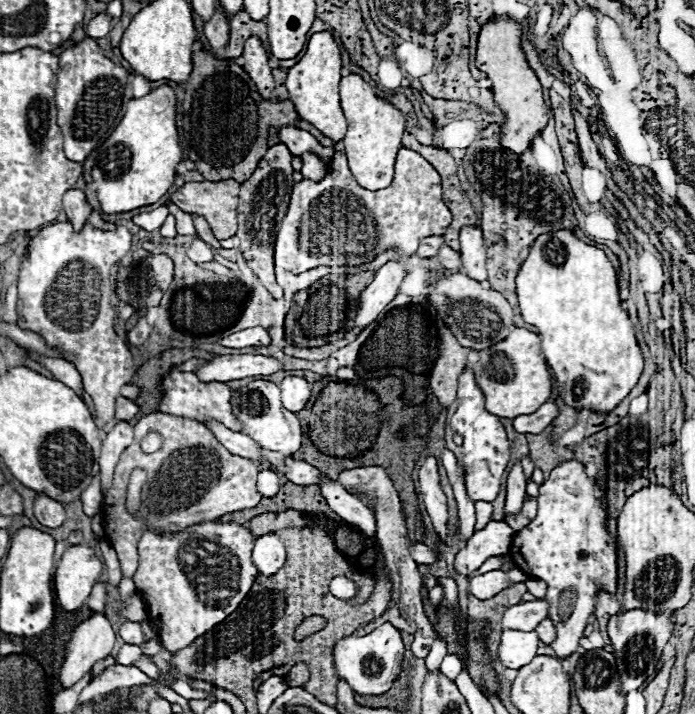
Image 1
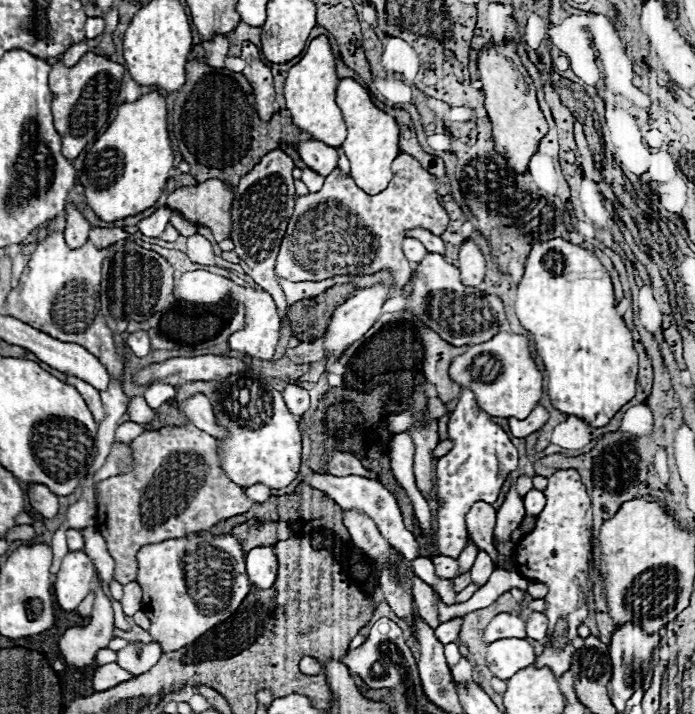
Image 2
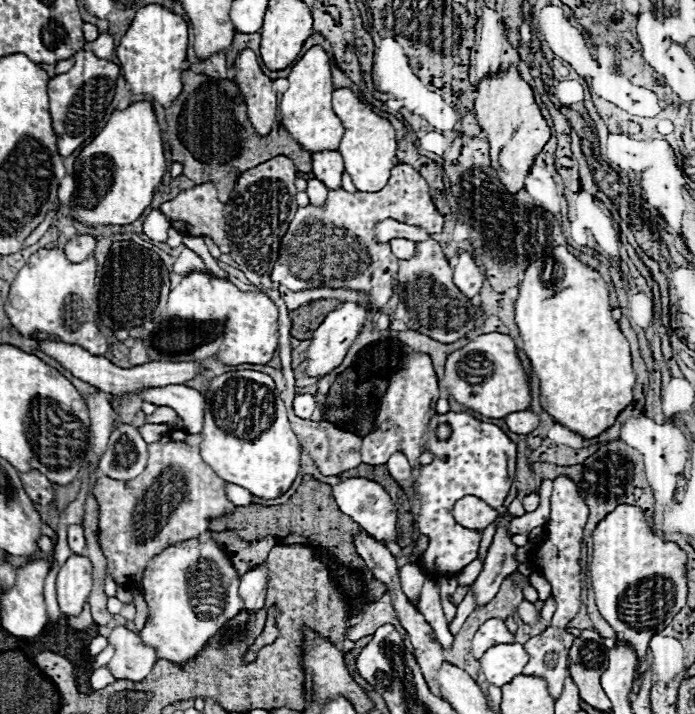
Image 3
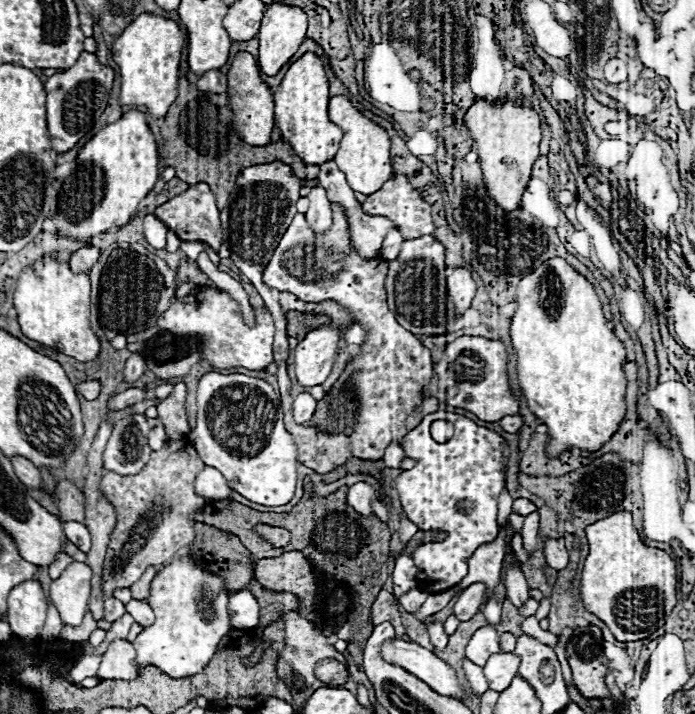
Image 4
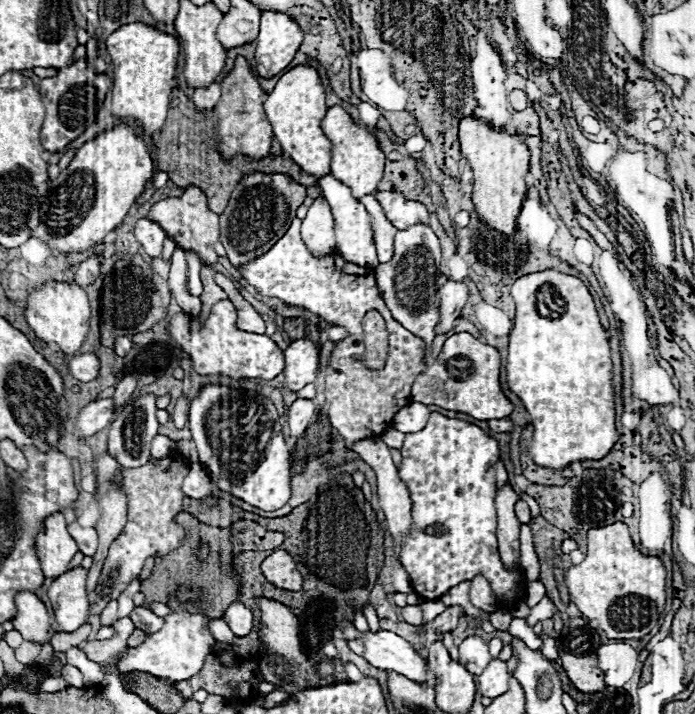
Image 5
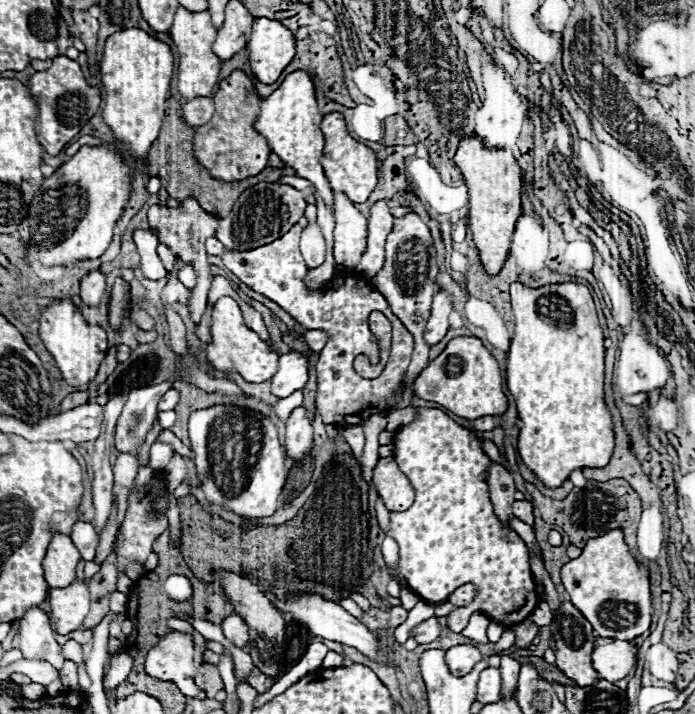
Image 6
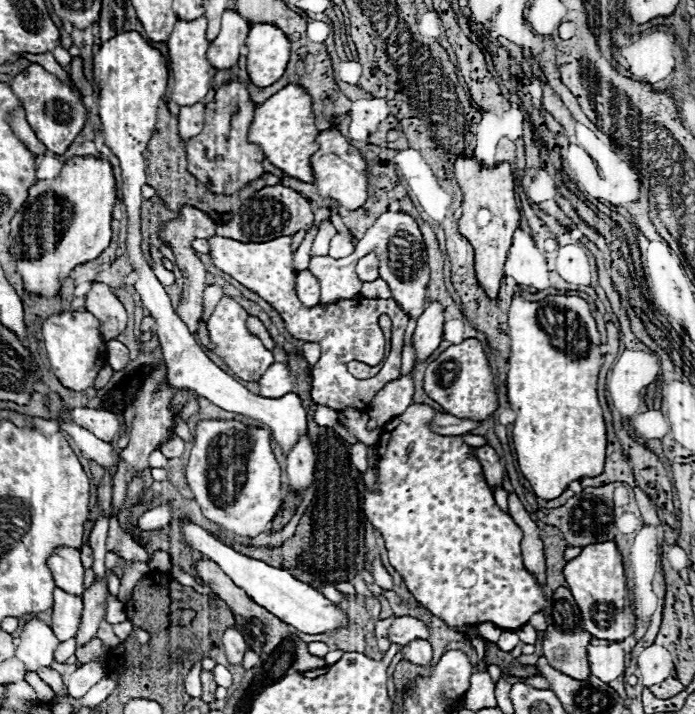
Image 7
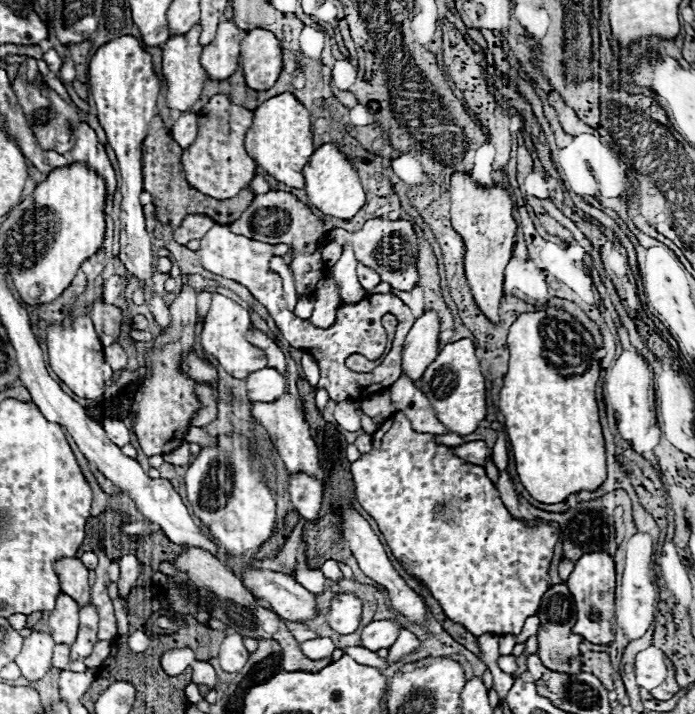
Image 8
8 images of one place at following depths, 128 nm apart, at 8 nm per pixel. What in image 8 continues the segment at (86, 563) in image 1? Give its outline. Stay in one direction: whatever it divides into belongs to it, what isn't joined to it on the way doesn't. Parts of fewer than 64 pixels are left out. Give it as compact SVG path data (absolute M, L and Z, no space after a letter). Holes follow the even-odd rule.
M64 592L58 594L56 598L56 608L50 614L48 626L50 626L50 636L54 638L56 644L72 644L78 634L78 610L80 606L66 596Z

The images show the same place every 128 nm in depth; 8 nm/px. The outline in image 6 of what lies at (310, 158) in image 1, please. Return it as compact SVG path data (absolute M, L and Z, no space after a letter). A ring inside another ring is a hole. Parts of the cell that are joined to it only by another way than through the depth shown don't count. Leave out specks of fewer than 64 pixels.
M310 222L304 230L302 230L302 238L300 238L300 252L306 260L306 264L310 268L316 268L320 266L324 260L326 260L326 252L328 252L328 246L326 246L326 240L320 232L320 226L318 222Z

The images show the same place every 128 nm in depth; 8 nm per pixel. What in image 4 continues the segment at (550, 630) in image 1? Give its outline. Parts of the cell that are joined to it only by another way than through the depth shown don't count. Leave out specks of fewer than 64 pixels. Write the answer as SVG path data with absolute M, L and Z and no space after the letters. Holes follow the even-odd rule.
M518 564L508 570L504 582L506 582L506 592L508 592L510 602L512 602L516 608L522 608L522 606L528 602L528 598L530 598L530 594L528 594L530 588L528 588L528 584L526 584L526 580L524 580L524 574L520 572L520 566L518 566Z

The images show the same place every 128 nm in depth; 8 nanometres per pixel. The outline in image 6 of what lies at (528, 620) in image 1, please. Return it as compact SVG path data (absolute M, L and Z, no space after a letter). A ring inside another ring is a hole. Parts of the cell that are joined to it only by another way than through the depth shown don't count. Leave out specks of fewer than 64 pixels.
M458 644L450 650L446 650L446 664L456 676L464 676L466 672L472 672L472 668L482 660L484 656L476 646L470 644Z

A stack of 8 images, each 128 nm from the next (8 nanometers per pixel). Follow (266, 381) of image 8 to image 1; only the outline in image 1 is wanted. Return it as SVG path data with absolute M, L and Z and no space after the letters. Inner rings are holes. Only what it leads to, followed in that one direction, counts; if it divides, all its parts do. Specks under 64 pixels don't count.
M392 260L392 262L386 262L384 266L380 266L376 270L374 282L360 296L360 308L354 318L354 326L366 328L366 324L374 322L376 316L398 294L398 288L402 286L404 276L406 276L406 268L400 260Z

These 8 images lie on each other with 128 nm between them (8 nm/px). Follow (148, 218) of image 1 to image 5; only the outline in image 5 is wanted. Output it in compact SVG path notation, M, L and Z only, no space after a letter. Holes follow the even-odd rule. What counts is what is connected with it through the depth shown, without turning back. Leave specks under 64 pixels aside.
M142 218L136 222L134 234L150 258L158 258L162 254L162 244L166 240L166 232L162 232L162 228L158 224L154 224L148 218Z

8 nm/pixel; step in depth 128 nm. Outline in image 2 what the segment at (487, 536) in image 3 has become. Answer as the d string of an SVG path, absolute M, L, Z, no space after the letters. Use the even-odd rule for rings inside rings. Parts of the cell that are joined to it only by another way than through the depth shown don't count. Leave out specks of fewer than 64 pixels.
M480 550L480 552L478 552L478 558L476 558L476 562L474 562L474 566L470 568L472 582L474 582L474 584L486 584L486 580L490 578L492 572L494 572L494 564L492 564L490 556L488 556L484 550ZM452 620L452 622L444 622L434 630L434 636L442 642L442 644L450 644L456 642L458 638L458 630L460 630L460 622L462 620Z

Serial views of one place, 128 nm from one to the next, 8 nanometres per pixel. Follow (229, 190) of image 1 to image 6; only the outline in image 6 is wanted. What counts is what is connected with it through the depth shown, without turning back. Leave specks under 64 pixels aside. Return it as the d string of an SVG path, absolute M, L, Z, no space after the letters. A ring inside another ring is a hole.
M186 198L176 208L168 208L168 206L160 206L160 204L150 206L148 222L150 222L150 228L156 232L156 236L158 236L158 240L162 244L170 246L178 258L182 258L186 264L194 266L198 282L196 282L196 288L192 288L192 298L190 298L188 310L190 310L192 320L200 322L200 316L206 310L206 296L208 296L208 290L210 290L210 284L212 284L212 280L210 280L210 264L208 264L208 254L206 254L204 242L206 242L206 238L216 234L218 218L208 214L206 210L202 210L198 206L196 198Z

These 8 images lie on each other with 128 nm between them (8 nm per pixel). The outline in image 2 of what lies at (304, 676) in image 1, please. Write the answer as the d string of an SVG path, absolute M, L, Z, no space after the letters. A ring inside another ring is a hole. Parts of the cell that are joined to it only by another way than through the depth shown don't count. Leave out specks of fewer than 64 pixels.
M310 656L303 657L299 662L299 669L303 674L314 676L322 670L322 664Z

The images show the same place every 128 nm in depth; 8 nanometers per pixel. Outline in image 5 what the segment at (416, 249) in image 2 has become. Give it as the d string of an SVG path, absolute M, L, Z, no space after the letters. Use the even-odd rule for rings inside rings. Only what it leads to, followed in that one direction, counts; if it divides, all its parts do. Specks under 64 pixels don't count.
M362 196L360 202L366 206L366 210L372 216L372 230L374 230L374 242L376 242L376 250L378 250L378 260L386 262L392 258L394 254L394 236L396 236L396 228L386 220L382 208L378 208L378 202L374 200L374 196Z

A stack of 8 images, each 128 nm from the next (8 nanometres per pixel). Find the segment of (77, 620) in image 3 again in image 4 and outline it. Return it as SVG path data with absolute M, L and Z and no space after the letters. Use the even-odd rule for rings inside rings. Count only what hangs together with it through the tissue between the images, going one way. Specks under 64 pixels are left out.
M86 612L84 622L80 626L64 626L60 638L70 640L70 642L84 642L92 634L92 630L96 630L96 620L92 618L90 612Z

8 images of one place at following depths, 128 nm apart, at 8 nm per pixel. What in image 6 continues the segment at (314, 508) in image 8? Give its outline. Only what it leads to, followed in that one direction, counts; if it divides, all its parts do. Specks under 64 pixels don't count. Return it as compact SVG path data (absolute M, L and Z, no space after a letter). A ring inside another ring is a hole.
M304 406L290 412L286 420L286 452L292 460L302 460L312 448L312 422Z

